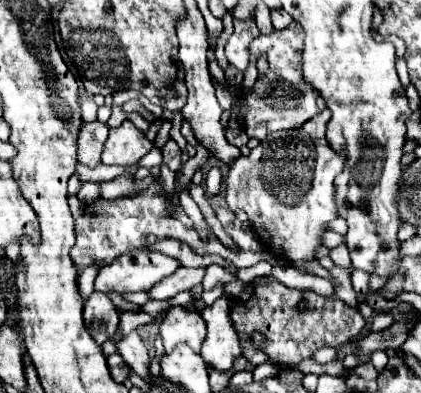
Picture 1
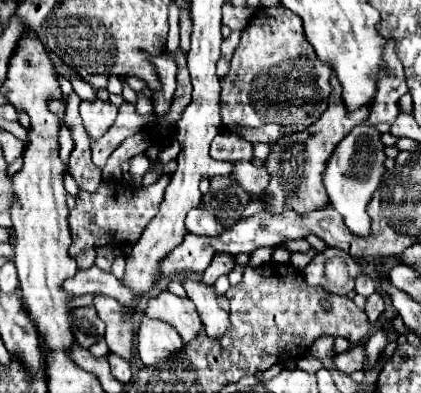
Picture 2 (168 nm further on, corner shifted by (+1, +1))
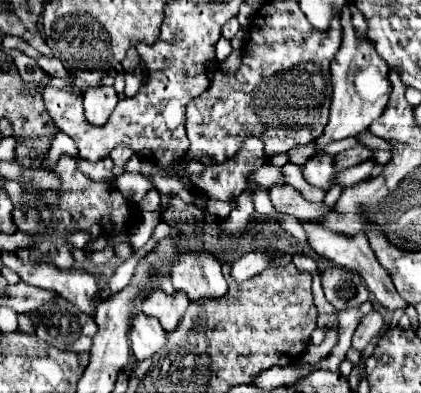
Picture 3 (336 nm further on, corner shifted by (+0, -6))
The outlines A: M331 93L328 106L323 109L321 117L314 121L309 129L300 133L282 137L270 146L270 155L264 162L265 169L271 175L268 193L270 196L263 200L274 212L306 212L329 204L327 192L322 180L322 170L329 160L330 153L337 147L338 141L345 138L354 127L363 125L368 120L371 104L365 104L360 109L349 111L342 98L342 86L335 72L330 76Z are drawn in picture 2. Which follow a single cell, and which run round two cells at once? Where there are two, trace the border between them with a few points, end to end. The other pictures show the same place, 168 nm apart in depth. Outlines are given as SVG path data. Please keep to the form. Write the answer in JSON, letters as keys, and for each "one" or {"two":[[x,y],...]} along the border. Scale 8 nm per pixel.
{"A":"one"}

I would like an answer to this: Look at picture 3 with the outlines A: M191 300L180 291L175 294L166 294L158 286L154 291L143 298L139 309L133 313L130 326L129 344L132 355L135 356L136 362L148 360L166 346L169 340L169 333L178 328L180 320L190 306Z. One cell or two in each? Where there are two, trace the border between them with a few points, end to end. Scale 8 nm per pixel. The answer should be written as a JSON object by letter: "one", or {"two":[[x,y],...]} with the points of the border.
{"A":{"two":[[139,309],[156,318],[168,333]]}}

